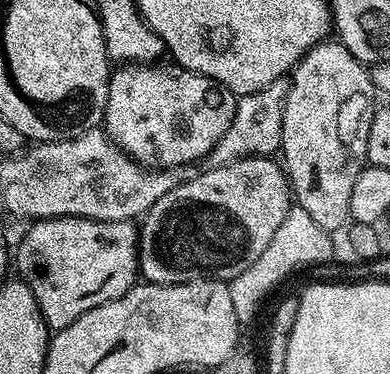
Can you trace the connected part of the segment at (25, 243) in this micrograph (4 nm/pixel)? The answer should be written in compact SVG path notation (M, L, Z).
M57 216L47 220L34 220L16 248L17 275L32 290L47 329L57 330L76 322L80 314L88 314L104 302L112 302L134 287L139 279L138 238L139 229L132 220L93 220L79 216Z

